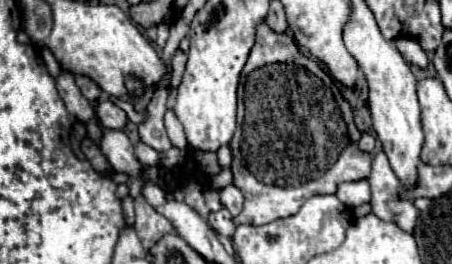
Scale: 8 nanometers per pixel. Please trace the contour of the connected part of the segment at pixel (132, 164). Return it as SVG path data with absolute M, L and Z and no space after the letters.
M103 129L103 137L99 141L99 147L103 151L103 155L107 157L107 161L113 165L113 169L117 173L125 173L131 179L137 177L143 169L143 165L137 161L137 157L133 155L133 143L129 141L129 137L123 131L113 131L113 129Z

